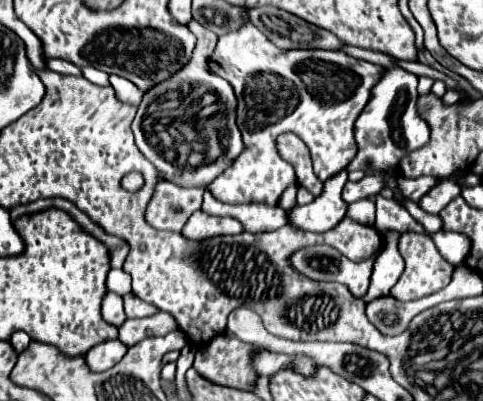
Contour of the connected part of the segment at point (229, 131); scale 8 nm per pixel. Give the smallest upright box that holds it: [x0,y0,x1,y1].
[133,20,243,186]

